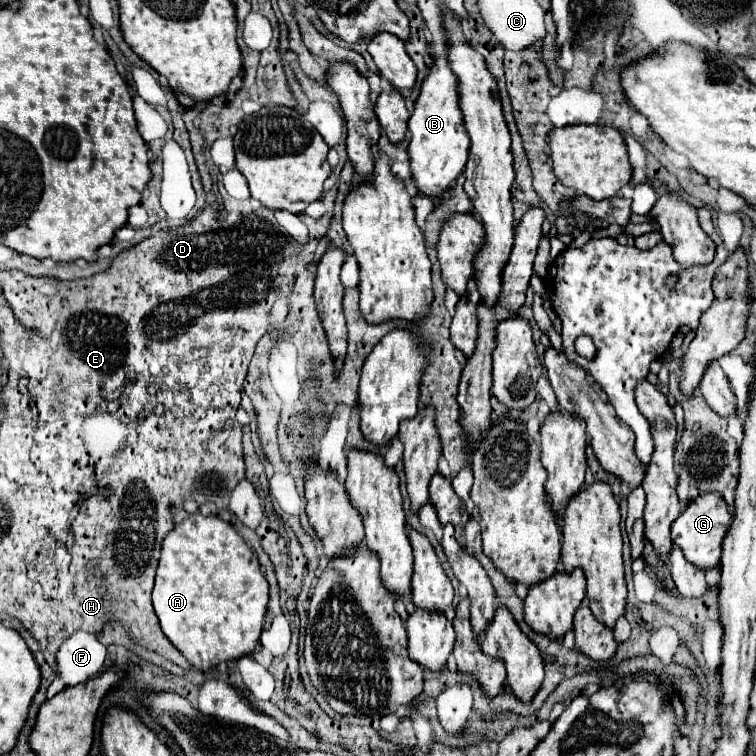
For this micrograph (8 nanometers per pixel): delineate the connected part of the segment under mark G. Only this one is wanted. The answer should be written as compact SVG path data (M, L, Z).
M709 492L709 494L695 498L687 506L687 510L683 510L679 514L675 524L671 526L671 538L673 538L675 546L679 546L683 550L683 556L687 562L695 564L701 570L709 570L709 568L719 566L721 542L725 538L725 532L729 530L729 524L731 524L731 514L727 510L723 496L717 492Z

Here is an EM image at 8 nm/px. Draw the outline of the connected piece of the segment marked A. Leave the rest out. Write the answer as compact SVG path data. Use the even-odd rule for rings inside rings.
M195 512L165 536L153 586L153 608L163 634L179 652L183 652L191 666L211 670L219 662L251 656L261 638L267 602L269 584L259 568L259 560L233 524L221 520L219 516L203 516Z

